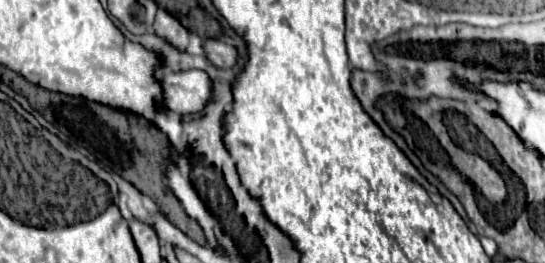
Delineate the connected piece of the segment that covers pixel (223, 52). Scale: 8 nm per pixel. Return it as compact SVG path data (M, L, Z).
M206 39L202 43L202 49L204 49L204 55L206 59L214 65L214 67L220 67L220 69L228 69L234 65L236 61L236 49L228 43L222 43L218 39Z

